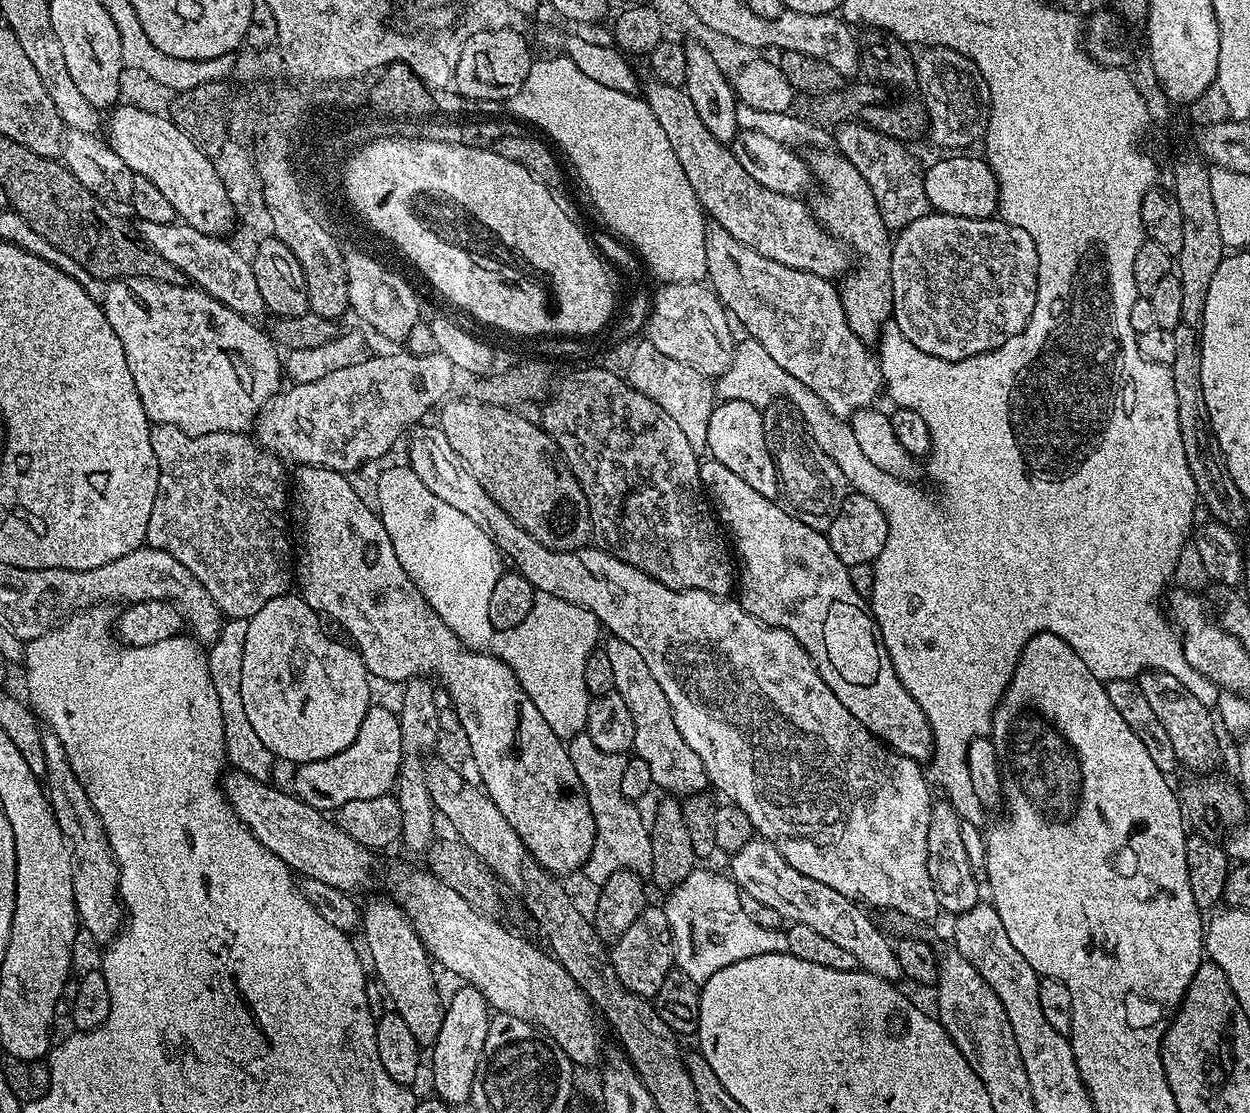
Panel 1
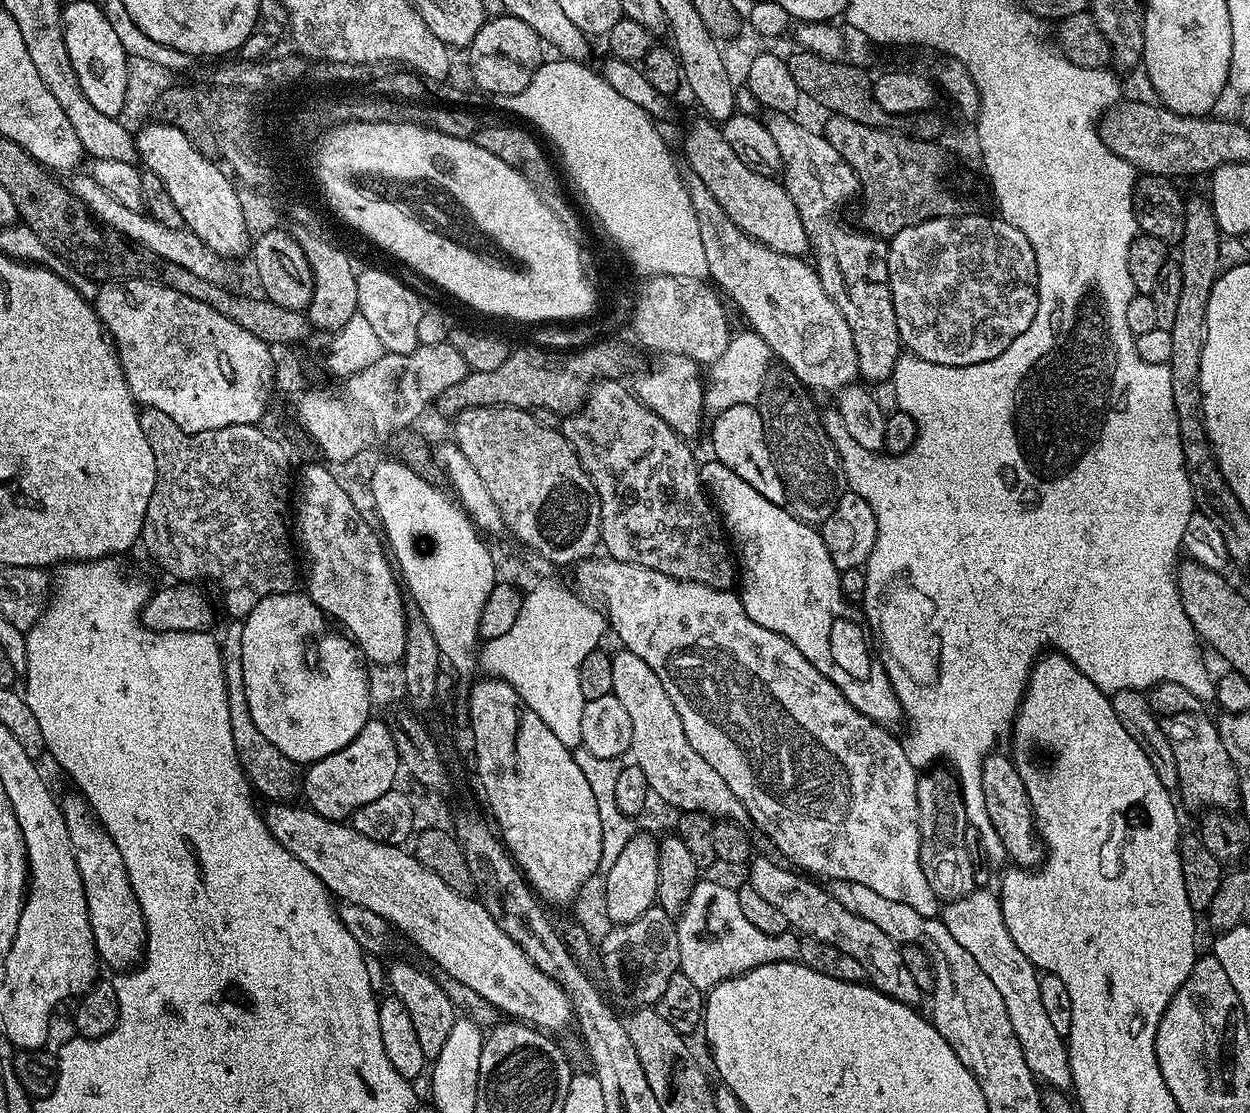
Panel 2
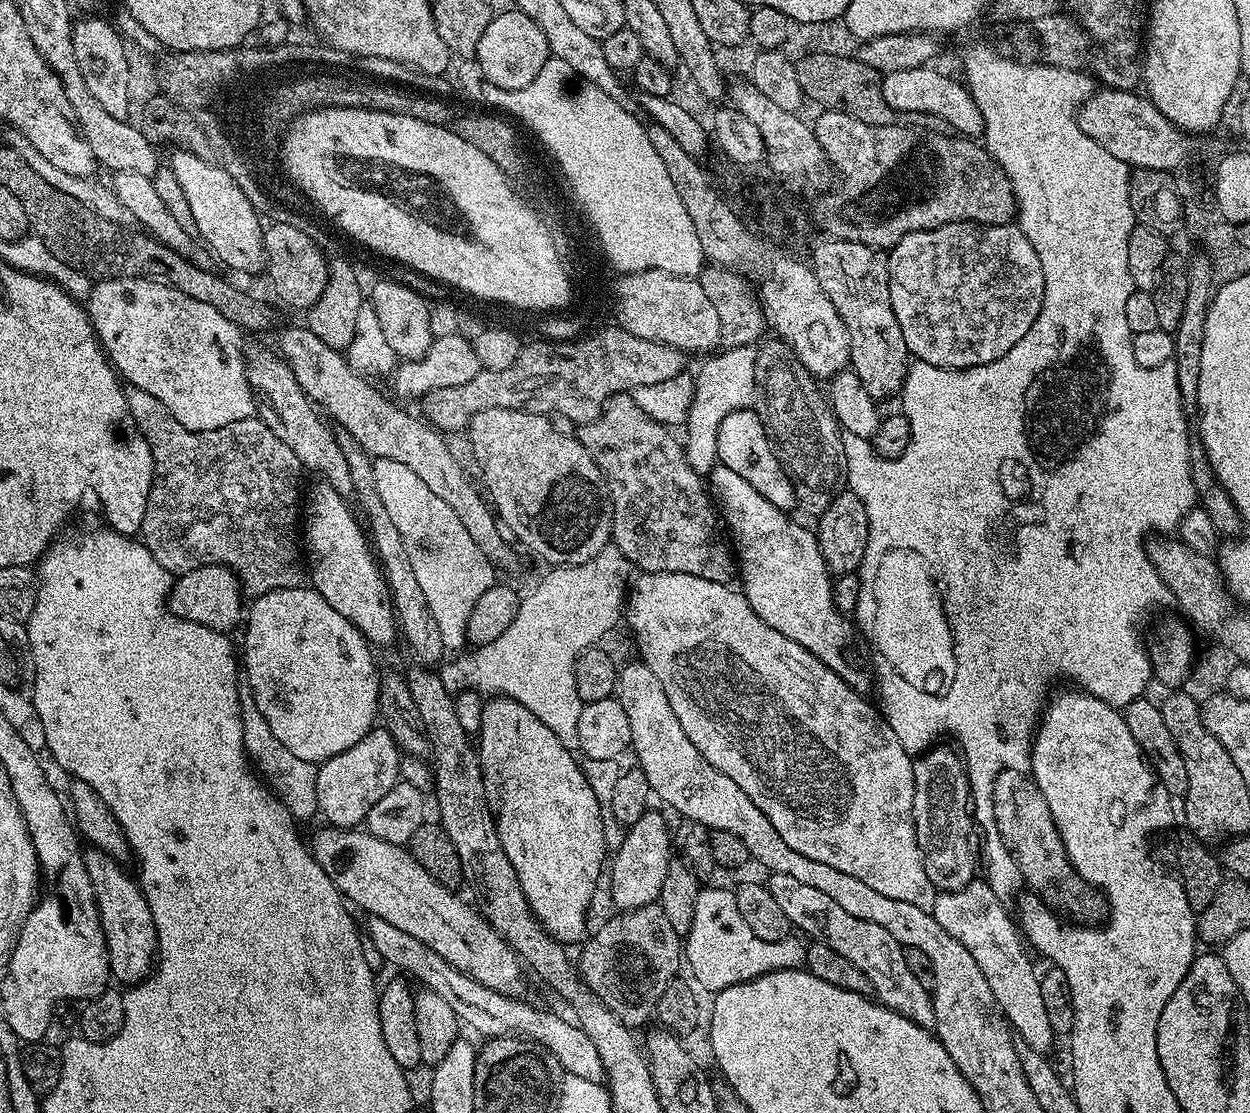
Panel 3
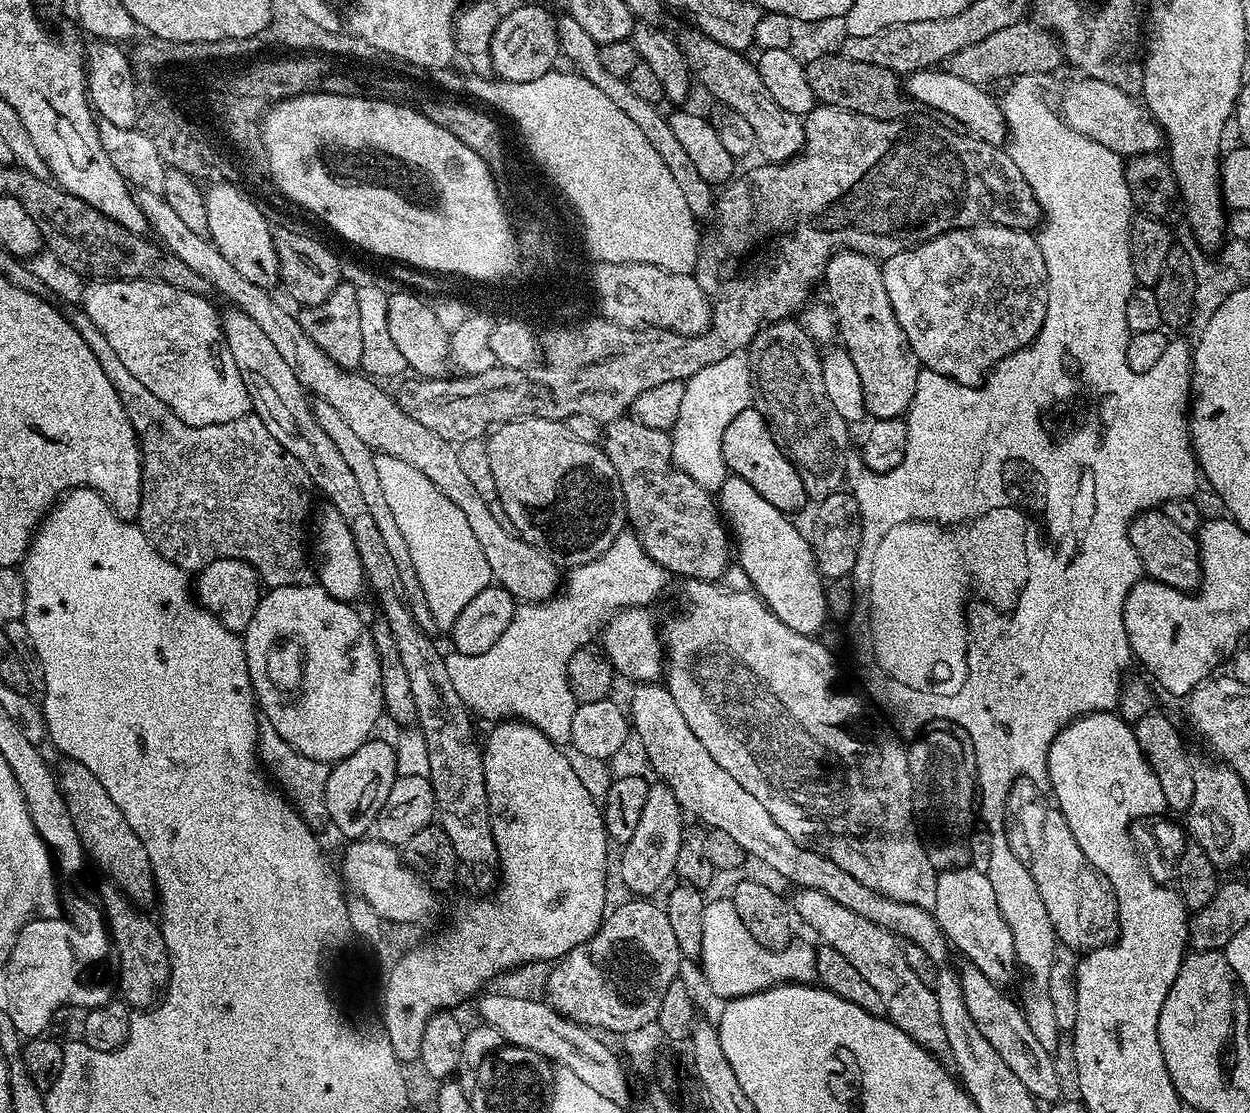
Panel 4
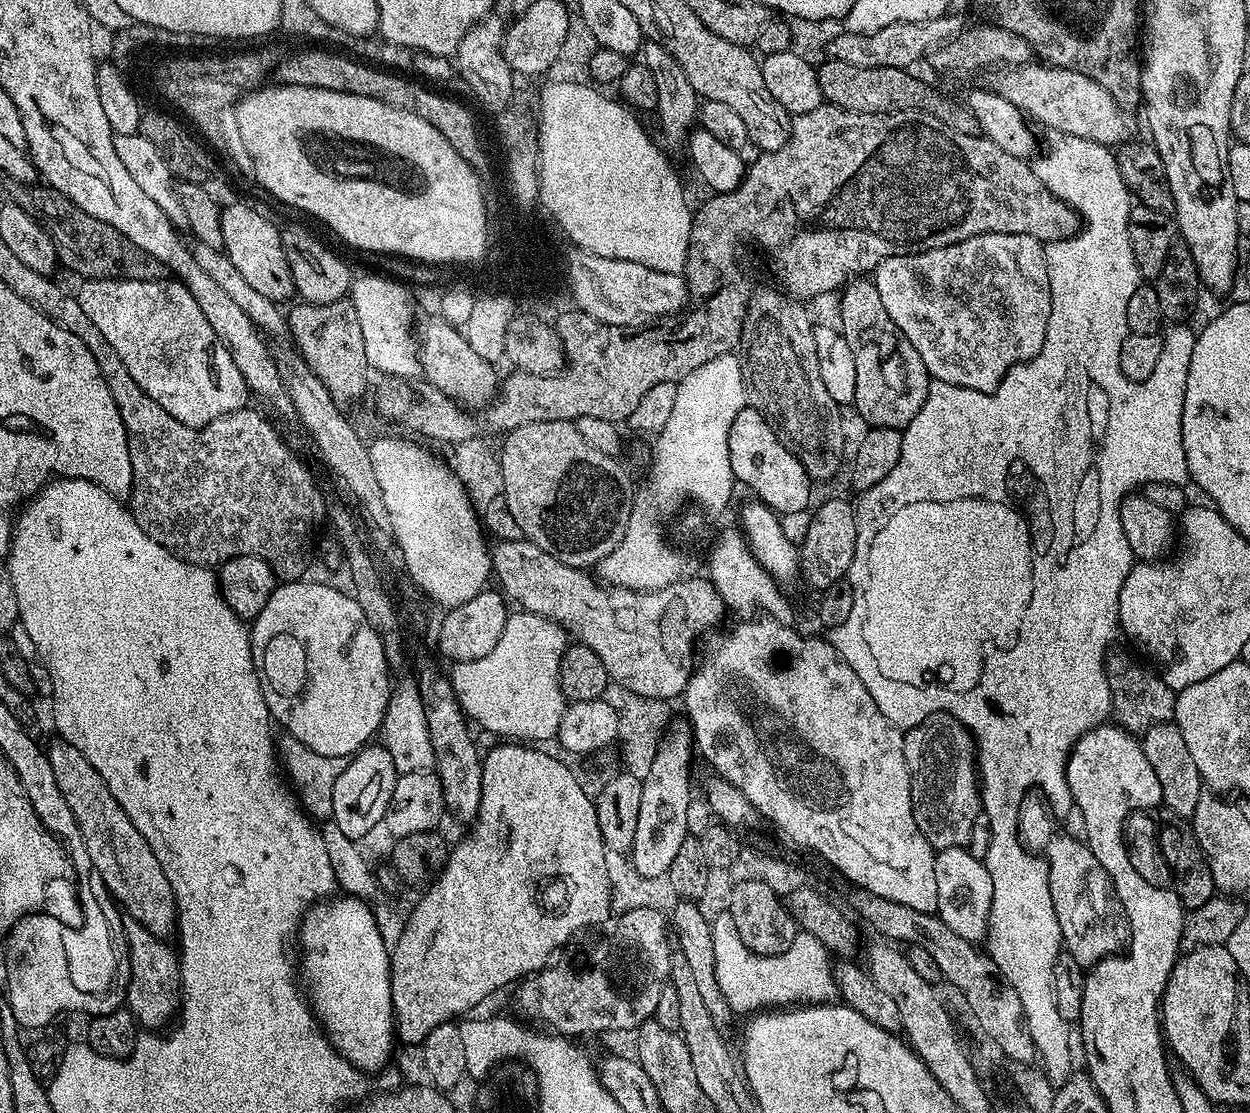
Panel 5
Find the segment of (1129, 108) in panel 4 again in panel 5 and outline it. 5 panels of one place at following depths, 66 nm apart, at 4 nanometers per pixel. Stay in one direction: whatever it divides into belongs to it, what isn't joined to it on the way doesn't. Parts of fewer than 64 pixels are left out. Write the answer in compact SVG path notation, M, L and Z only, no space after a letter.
M1029 62L1012 66L1001 71L1000 74L1001 76L997 78L996 85L994 85L997 95L1009 100L1019 112L1024 113L1025 117L1031 121L1034 119L1045 124L1052 132L1062 132L1066 136L1086 138L1090 142L1109 146L1126 144L1133 139L1132 120L1128 117L1131 115L1122 106L1118 106L1116 99L1105 88L1098 86L1098 82L1094 82L1086 74L1078 74L1069 68L1054 68L1043 62Z

